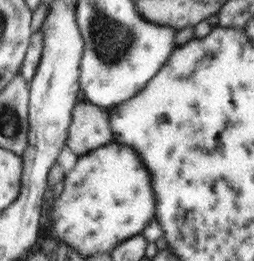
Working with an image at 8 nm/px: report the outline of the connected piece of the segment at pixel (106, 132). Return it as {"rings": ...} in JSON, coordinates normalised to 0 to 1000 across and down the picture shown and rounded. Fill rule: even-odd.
{"rings":[[[335,383],[303,395],[264,506],[264,567],[295,598],[335,594],[354,575],[402,563],[437,544],[445,521],[421,414]]]}

